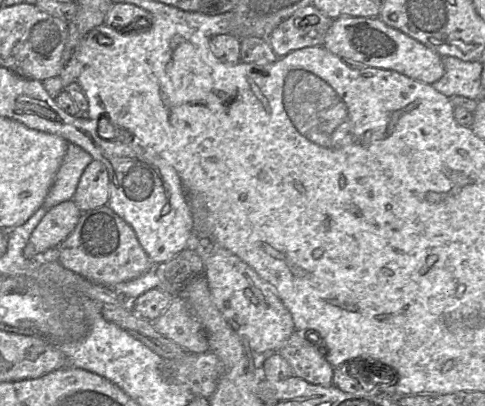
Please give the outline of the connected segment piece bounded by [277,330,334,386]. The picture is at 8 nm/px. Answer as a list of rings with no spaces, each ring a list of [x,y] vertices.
[[[294,331],[277,352],[289,363],[293,376],[312,384],[330,386],[334,368],[323,355],[321,344],[311,340],[314,335],[307,336],[306,331]]]

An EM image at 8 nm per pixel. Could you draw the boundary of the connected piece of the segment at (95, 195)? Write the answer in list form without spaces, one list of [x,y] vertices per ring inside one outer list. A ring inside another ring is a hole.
[[[93,160],[85,168],[72,200],[81,212],[108,204],[109,175],[106,167],[100,161]]]

